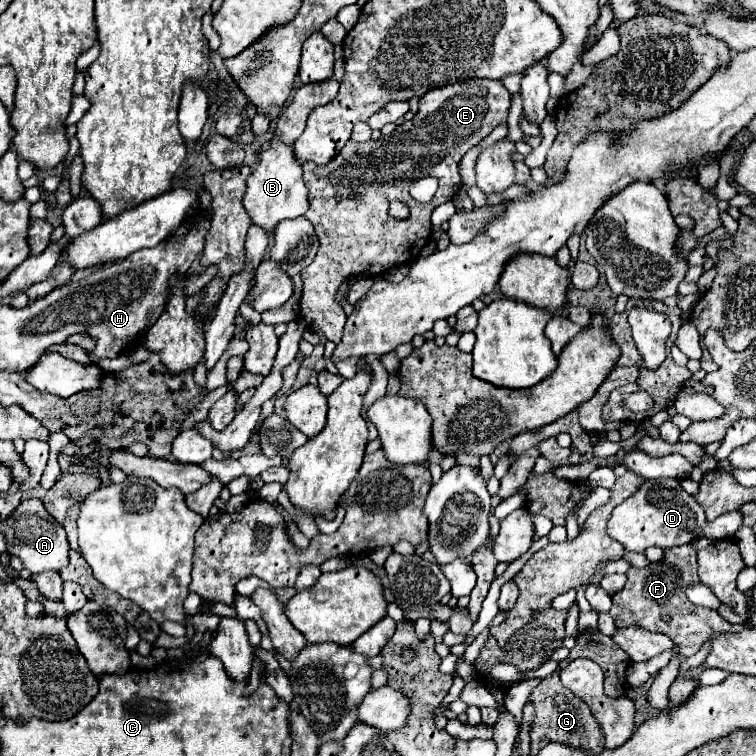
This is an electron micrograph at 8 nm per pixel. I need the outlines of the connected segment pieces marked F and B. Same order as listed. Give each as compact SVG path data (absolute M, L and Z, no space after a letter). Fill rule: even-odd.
M692 544L676 546L666 550L666 558L662 562L650 564L646 568L630 568L628 570L628 582L624 590L612 596L612 608L610 616L614 618L614 624L618 628L628 626L640 626L650 632L666 634L670 640L674 640L674 646L682 656L694 656L702 642L708 638L722 634L722 632L740 632L742 624L730 624L726 622L716 610L696 606L692 604L684 590L688 584L698 582L698 566L696 566L696 550ZM662 614L668 614L672 620L662 622Z
M272 140L272 146L262 152L258 168L248 178L248 188L244 194L244 208L252 224L264 228L268 234L276 228L280 220L294 220L308 210L308 190L302 182L302 166L294 158L292 146Z

